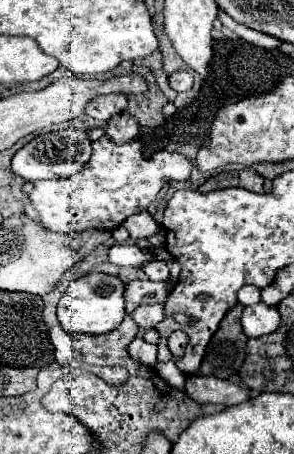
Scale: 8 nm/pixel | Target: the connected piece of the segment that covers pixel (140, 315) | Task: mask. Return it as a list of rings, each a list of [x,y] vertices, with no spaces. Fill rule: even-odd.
[[[148,304],[148,306],[138,306],[132,314],[134,322],[140,328],[156,328],[158,322],[164,318],[164,306],[162,304]]]

